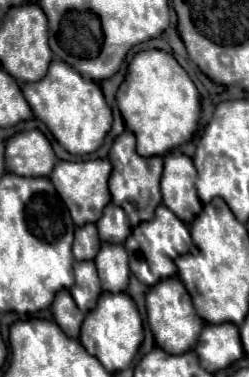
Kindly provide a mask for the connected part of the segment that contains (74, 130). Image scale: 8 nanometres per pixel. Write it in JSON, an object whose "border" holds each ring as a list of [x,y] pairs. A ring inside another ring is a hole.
{"border":[[[52,61],[44,79],[38,83],[24,83],[22,93],[30,103],[34,115],[50,129],[56,141],[72,155],[94,153],[112,127],[112,111],[104,101],[104,95],[92,81],[86,81],[68,63]]]}

